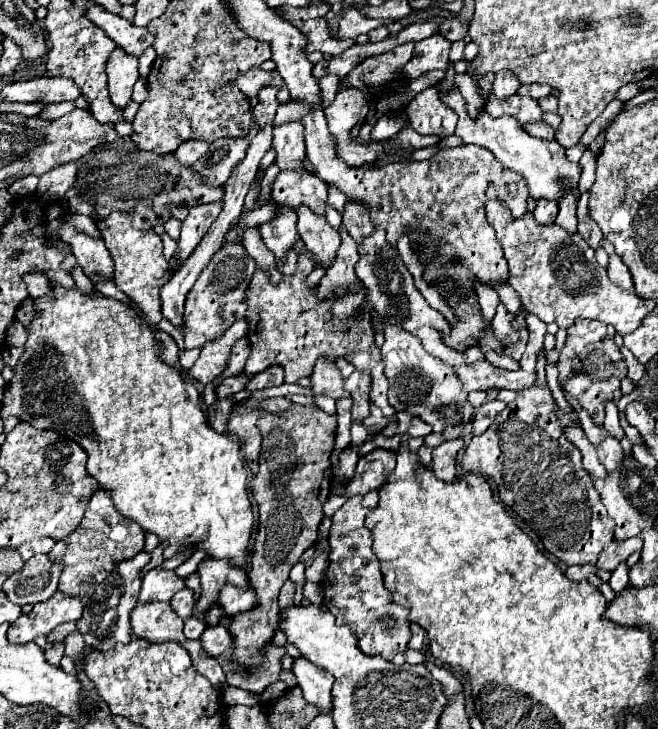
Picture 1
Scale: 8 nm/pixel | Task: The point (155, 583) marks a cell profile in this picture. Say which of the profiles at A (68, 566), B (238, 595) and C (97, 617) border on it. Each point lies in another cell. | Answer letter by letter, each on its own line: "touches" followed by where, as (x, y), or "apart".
A: apart
B: apart
C: touches (139, 589)

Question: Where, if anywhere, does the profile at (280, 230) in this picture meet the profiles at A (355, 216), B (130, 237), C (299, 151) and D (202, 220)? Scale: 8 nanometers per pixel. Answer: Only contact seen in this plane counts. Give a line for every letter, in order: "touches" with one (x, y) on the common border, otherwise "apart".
A: apart
B: apart
C: apart
D: apart

